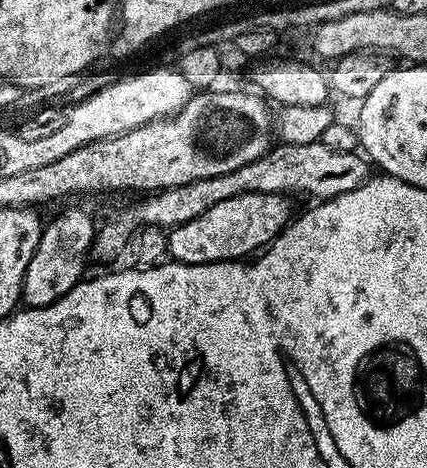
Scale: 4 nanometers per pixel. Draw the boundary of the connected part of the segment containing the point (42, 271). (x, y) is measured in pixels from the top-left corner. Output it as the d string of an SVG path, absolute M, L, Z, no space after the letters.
M67 208L59 212L50 221L44 223L43 233L37 242L37 250L33 250L33 258L29 258L29 270L25 270L23 279L22 303L28 308L44 308L57 298L69 294L73 286L84 279L83 255L92 251L97 231L97 220L79 208Z

